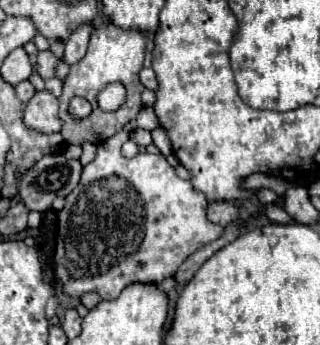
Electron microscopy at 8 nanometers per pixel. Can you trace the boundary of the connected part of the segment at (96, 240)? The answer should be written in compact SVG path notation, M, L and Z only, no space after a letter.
M144 106L138 113L137 117L130 121L120 132L112 137L112 139L106 139L104 143L98 145L98 155L92 163L88 163L82 171L82 179L78 183L78 187L66 197L66 205L64 209L58 213L58 219L60 219L60 231L58 231L58 243L56 243L56 279L60 283L60 289L62 293L66 293L68 297L74 297L74 299L80 299L84 293L88 291L96 291L102 299L116 299L120 295L120 291L132 283L160 283L162 279L166 277L172 277L176 273L176 269L180 267L180 263L192 255L194 251L198 251L200 247L208 245L210 241L216 241L218 237L224 235L224 225L214 225L214 223L208 223L208 217L206 217L206 197L202 193L198 193L188 181L180 179L174 169L166 163L166 159L162 155L150 155L150 153L138 153L136 157L132 159L124 159L121 153L121 147L129 139L130 132L136 128L152 131L160 126L160 123L152 109L152 107Z

